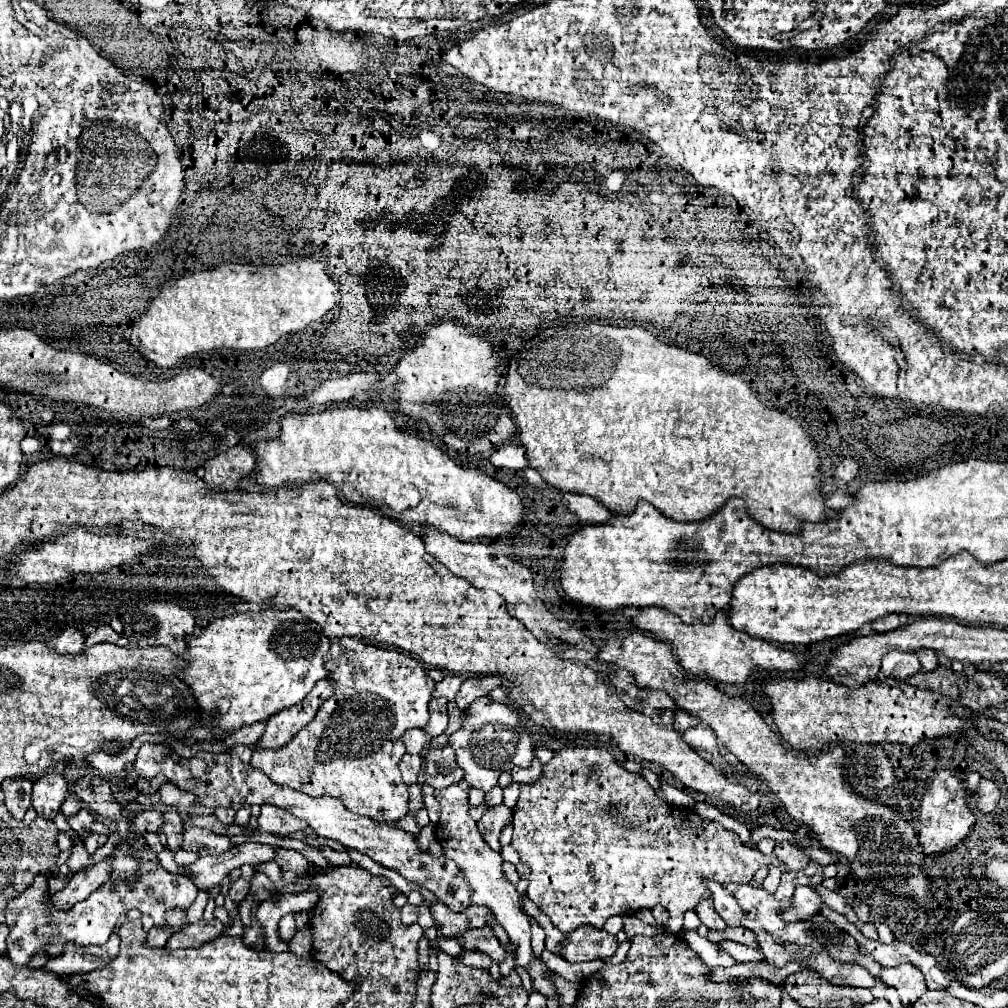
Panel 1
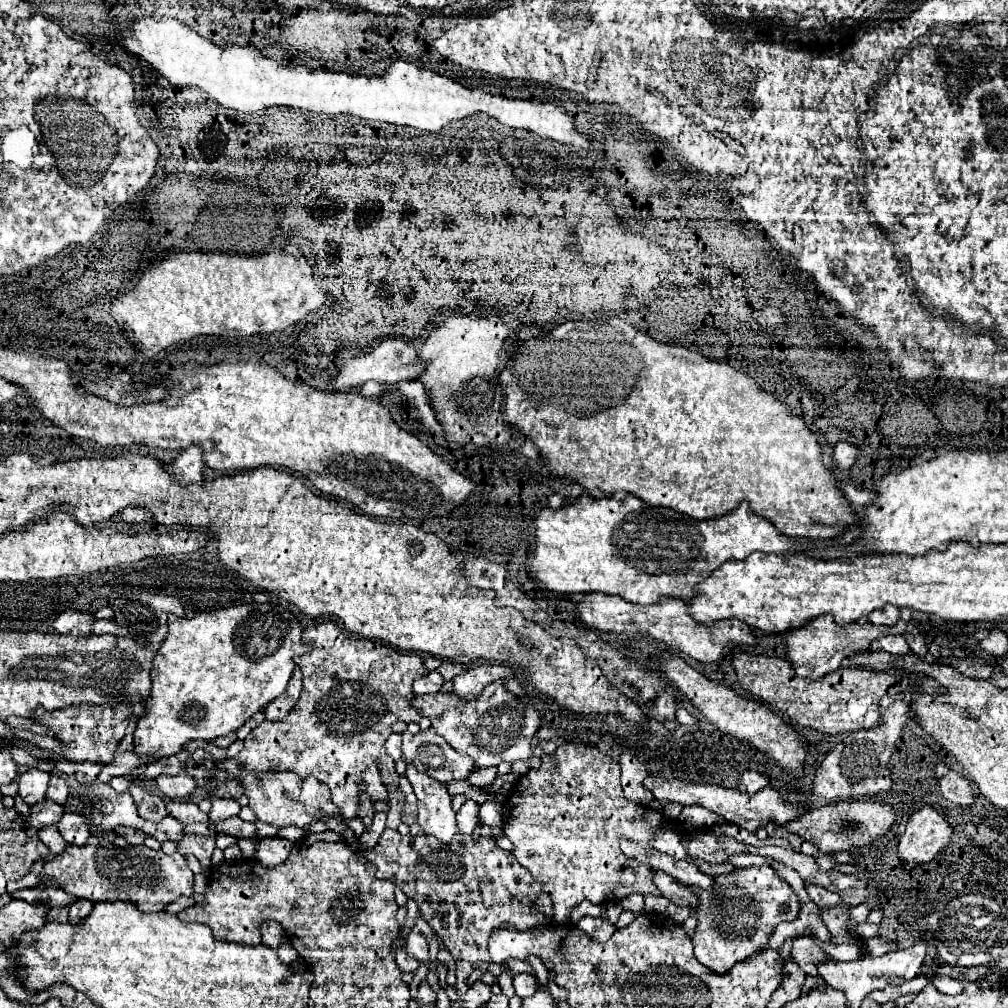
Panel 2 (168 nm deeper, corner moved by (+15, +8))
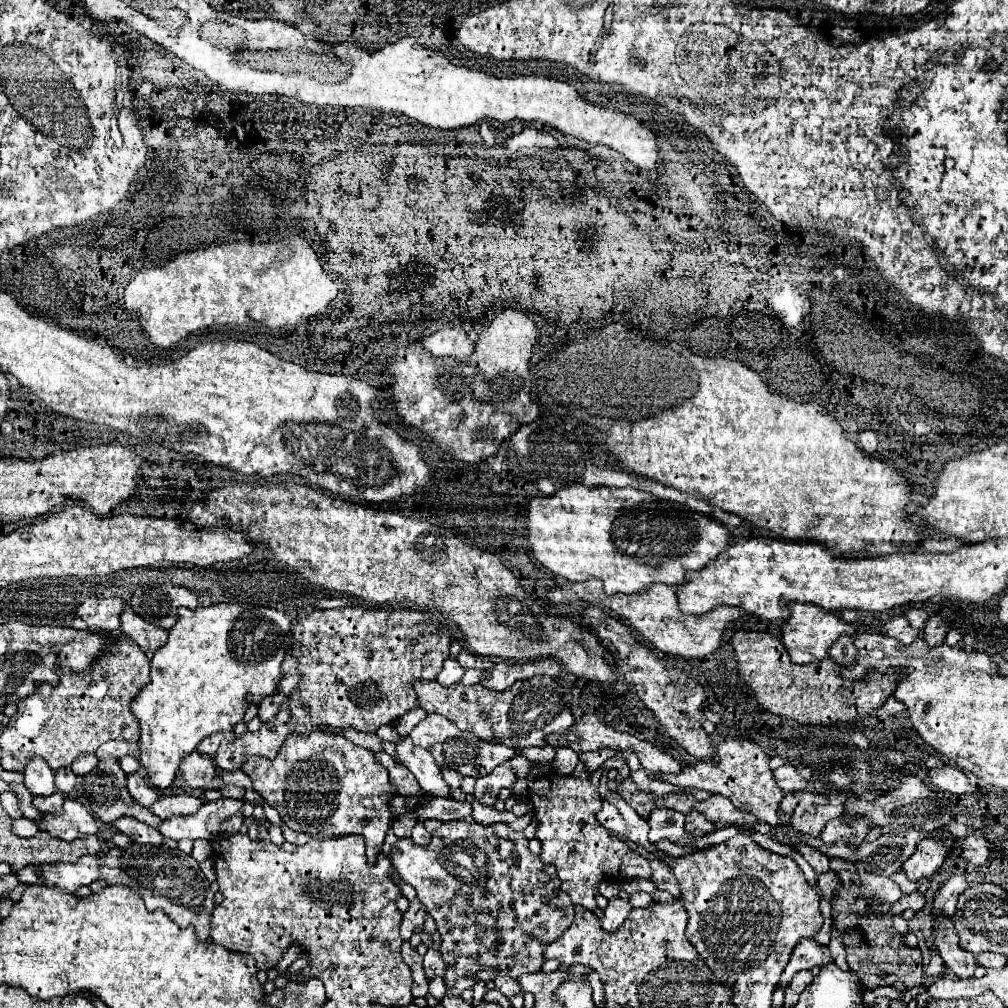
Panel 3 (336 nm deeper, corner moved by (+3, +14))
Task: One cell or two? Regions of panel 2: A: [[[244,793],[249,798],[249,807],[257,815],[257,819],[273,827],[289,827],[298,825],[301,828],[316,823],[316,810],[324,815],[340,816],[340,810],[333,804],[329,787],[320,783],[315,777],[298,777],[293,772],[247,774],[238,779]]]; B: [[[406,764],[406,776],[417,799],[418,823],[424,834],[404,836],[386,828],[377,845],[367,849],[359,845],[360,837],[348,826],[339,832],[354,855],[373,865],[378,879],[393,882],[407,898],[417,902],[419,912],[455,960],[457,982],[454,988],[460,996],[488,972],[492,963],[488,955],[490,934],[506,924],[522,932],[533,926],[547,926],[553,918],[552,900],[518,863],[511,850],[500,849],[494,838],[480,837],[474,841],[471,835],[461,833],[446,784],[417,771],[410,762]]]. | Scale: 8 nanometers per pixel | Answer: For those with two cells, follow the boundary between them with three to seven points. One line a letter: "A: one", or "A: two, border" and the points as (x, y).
A: one
B: two, border (460, 832), (448, 844), (440, 842), (431, 834), (424, 834)

